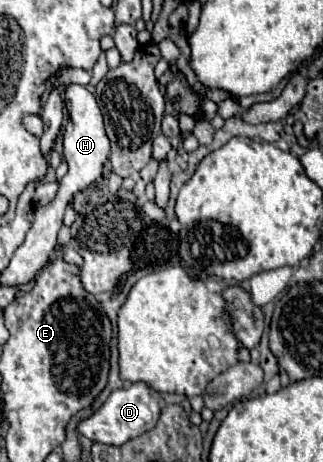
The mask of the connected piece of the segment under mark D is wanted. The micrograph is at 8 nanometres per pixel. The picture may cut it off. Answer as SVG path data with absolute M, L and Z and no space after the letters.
M138 382L138 384L130 384L126 388L114 390L108 396L106 404L98 412L94 412L94 416L80 422L78 430L92 442L100 442L100 444L108 444L108 446L122 446L130 438L136 438L136 436L152 430L156 426L158 418L160 418L160 404L158 404L154 390L148 384Z

